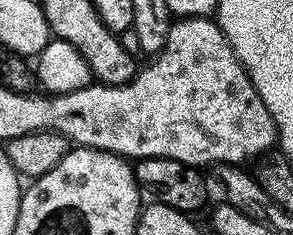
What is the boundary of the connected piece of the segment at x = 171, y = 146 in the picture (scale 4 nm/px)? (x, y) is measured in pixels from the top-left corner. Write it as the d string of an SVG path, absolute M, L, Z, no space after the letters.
M208 16L173 21L166 44L149 62L152 62L149 66L141 65L128 82L93 84L78 88L78 92L51 96L40 92L24 94L24 100L28 100L28 134L53 130L77 147L89 146L92 150L105 150L129 160L169 158L197 168L212 168L217 164L243 167L251 158L251 162L259 159L277 145L274 120L228 43L219 21Z

